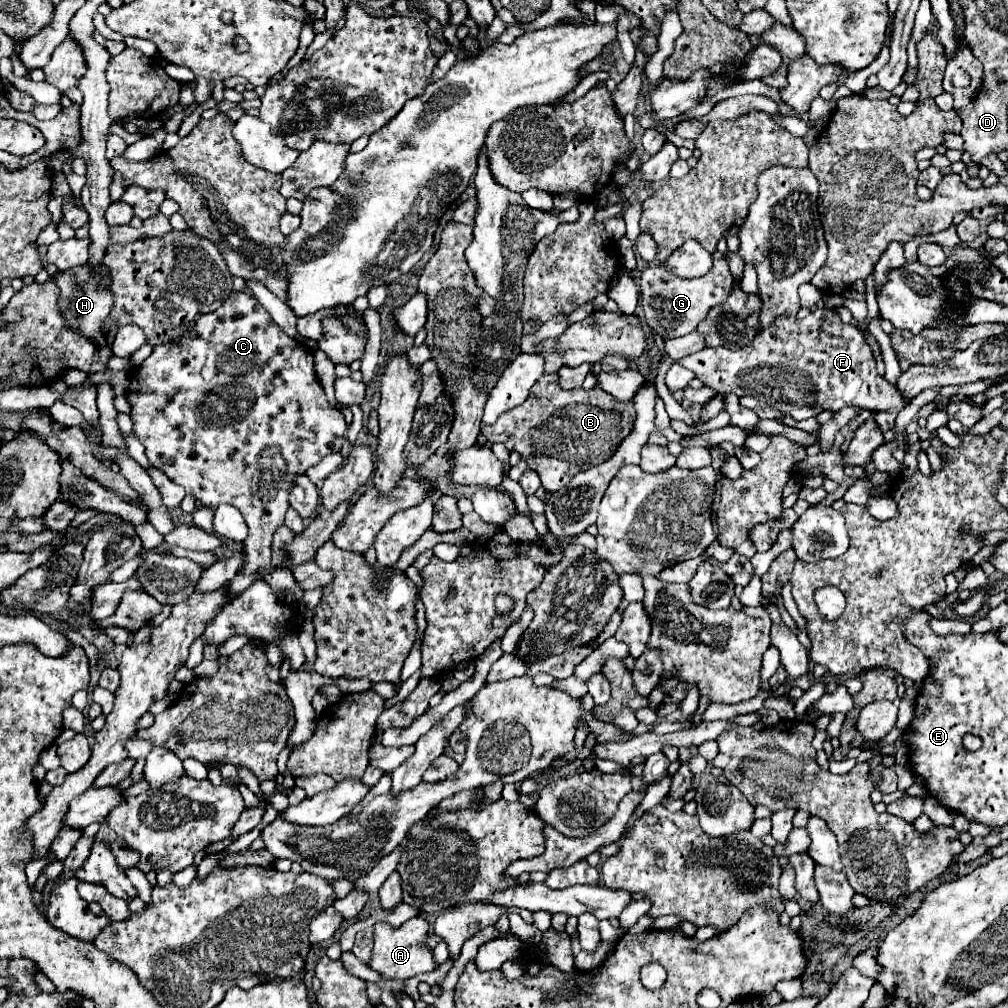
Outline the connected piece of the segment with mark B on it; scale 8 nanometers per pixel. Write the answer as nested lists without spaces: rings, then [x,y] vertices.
[[[546,373],[532,387],[530,397],[522,405],[502,413],[498,421],[484,427],[482,433],[490,443],[504,443],[508,449],[516,449],[528,467],[540,475],[542,487],[554,493],[568,485],[576,473],[608,461],[608,457],[616,453],[620,441],[632,431],[634,419],[636,411],[632,403],[616,401],[600,387],[590,391],[564,391],[558,385],[558,373]]]

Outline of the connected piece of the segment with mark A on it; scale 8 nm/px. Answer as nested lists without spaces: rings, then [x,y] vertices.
[[[420,917],[408,919],[398,929],[392,929],[388,923],[374,925],[374,949],[372,949],[372,959],[368,967],[380,973],[382,979],[408,979],[436,969],[432,951],[420,945],[420,941],[424,941],[426,935],[428,935],[428,923]]]

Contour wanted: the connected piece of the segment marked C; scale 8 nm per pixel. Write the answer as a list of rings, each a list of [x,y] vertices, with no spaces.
[[[234,291],[230,293],[230,297],[220,305],[220,309],[216,309],[214,313],[206,313],[206,315],[198,315],[194,329],[182,339],[176,341],[176,345],[158,345],[152,355],[142,363],[142,367],[138,367],[136,371],[130,373],[130,389],[128,389],[128,403],[132,407],[132,421],[134,421],[134,435],[138,435],[140,443],[146,447],[146,457],[150,461],[152,467],[162,469],[170,481],[174,481],[176,485],[182,485],[186,489],[186,493],[194,495],[202,505],[206,507],[216,507],[216,505],[234,505],[240,509],[240,513],[244,515],[250,535],[244,541],[244,553],[246,553],[246,563],[244,569],[232,579],[232,591],[240,593],[244,589],[248,589],[254,581],[252,577],[256,577],[256,573],[260,569],[264,569],[264,573],[272,571],[272,563],[270,563],[270,543],[272,543],[272,535],[274,531],[284,523],[284,515],[288,509],[288,493],[292,487],[292,481],[298,473],[306,473],[308,467],[320,463],[326,455],[330,453],[338,453],[346,441],[346,421],[344,415],[330,407],[326,401],[326,395],[316,379],[314,373],[314,359],[312,359],[312,351],[306,349],[304,345],[298,345],[294,339],[290,339],[268,315],[268,311],[256,301],[254,295],[244,293],[244,291]]]

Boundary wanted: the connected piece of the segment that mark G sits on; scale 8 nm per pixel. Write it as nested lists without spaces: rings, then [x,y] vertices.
[[[724,259],[716,261],[712,265],[712,269],[704,277],[698,277],[698,279],[676,277],[670,271],[666,271],[664,265],[648,267],[640,277],[640,299],[642,299],[646,323],[656,333],[662,333],[664,339],[688,335],[708,315],[708,309],[726,303],[726,299],[732,291],[732,285],[734,285],[734,279],[732,279],[728,263]]]

